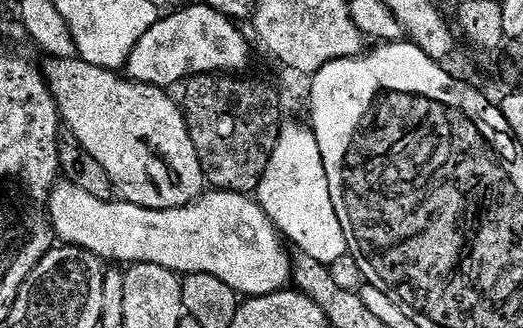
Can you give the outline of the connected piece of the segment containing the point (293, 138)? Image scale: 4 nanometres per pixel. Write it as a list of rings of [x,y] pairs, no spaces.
[[[283,123],[268,166],[258,184],[256,199],[266,212],[266,217],[291,245],[295,244],[293,247],[297,251],[308,254],[308,258],[316,258],[316,262],[334,266],[341,256],[347,255],[344,230],[340,230],[340,218],[336,218],[336,210],[332,206],[320,146],[313,131],[305,123],[302,124]]]

